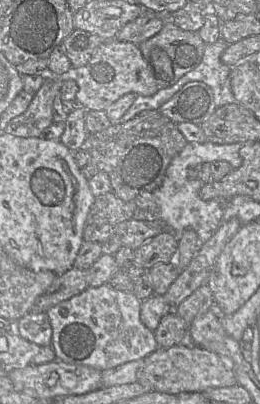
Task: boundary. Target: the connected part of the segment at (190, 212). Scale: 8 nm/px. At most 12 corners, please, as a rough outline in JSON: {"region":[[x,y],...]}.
{"region":[[187,142],[153,192],[158,220],[200,243],[224,209],[203,200],[200,165],[241,166],[241,143]]}

